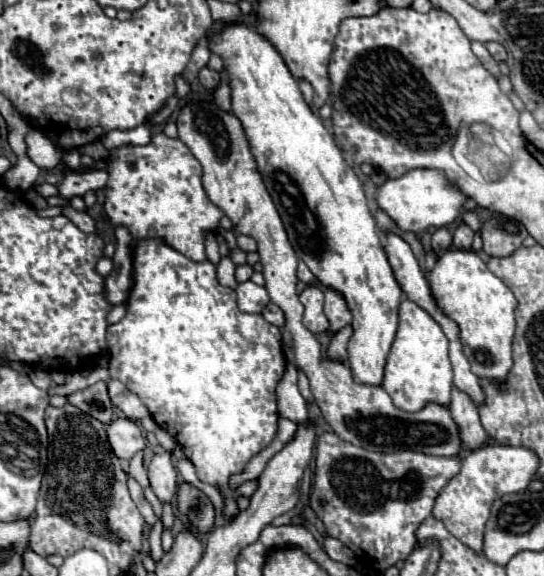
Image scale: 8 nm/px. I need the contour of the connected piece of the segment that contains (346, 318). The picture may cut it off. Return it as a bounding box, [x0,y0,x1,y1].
[325,288,353,332]

